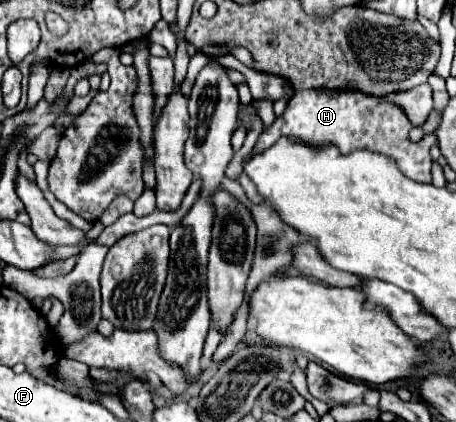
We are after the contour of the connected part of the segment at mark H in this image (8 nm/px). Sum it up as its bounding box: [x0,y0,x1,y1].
[253,86,437,182]

